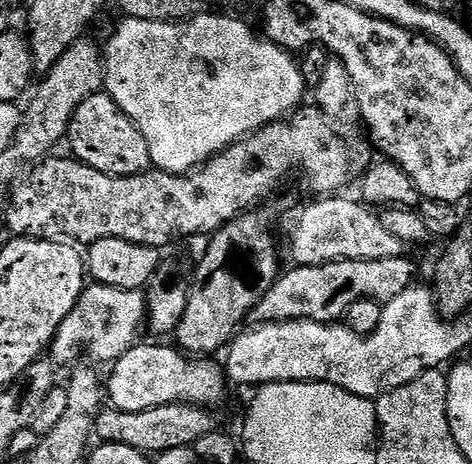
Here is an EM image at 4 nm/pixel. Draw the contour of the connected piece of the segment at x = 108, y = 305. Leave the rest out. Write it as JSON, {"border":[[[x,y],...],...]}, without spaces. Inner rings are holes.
{"border":[[[93,284],[82,292],[71,314],[63,318],[51,345],[52,359],[58,365],[73,366],[84,357],[81,355],[84,354],[86,348],[98,360],[96,361],[98,365],[112,365],[123,354],[127,354],[129,348],[138,343],[140,336],[137,335],[140,334],[141,328],[143,332],[146,320],[147,296],[144,291],[132,292]]]}

